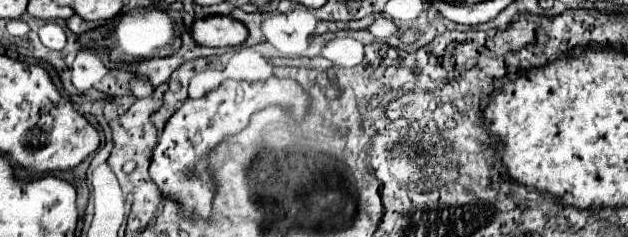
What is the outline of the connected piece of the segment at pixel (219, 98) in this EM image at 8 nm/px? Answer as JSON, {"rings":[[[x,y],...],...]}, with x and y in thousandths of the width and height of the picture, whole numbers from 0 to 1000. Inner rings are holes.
{"rings":[[[428,325],[422,342],[406,350],[358,342],[320,418],[298,418],[272,485],[256,561],[253,612],[244,637],[237,730],[263,823],[282,831],[291,857],[291,907],[304,899],[314,899],[320,916],[333,907],[339,848],[339,764],[330,738],[330,662],[326,662],[330,637],[339,629],[358,578],[393,536],[400,477],[425,443],[451,443],[467,477],[470,502],[479,502],[486,460],[492,451],[492,401],[467,333]],[[311,713],[317,722],[317,747],[298,755],[298,738]]]}

